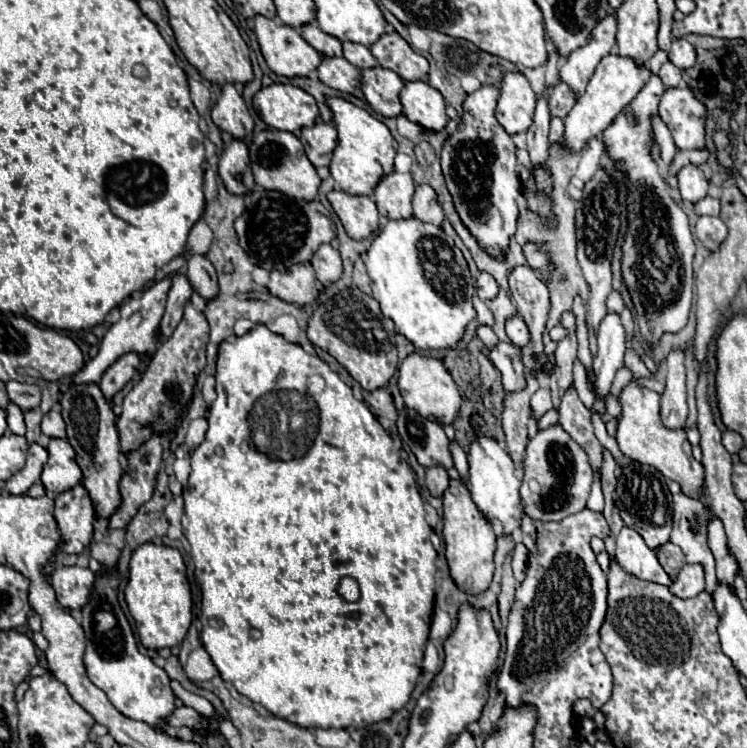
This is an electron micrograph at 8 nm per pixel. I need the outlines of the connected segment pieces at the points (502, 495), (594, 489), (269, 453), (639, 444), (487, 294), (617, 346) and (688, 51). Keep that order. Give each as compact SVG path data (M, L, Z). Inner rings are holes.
M478 434L474 436L468 450L468 466L470 466L468 490L472 494L472 500L488 520L498 518L504 526L504 534L510 534L518 526L518 514L522 512L520 494L518 494L520 480L514 476L514 462L510 454L504 448L500 448L494 438Z
M594 472L594 480L591 487L591 493L587 500L587 508L602 512L604 508L604 495L602 492L602 485L601 485L601 474L600 472Z
M258 324L254 330L250 330L246 336L232 336L228 340L224 340L220 344L220 358L218 358L218 366L216 366L216 400L210 404L210 410L208 410L208 432L206 432L206 438L204 442L190 454L190 464L192 464L192 472L190 472L190 480L188 480L188 486L184 488L182 496L184 496L184 516L182 516L182 528L184 528L184 536L186 540L190 542L190 556L194 560L194 566L196 566L196 578L200 582L200 588L202 588L202 614L204 614L204 620L208 616L216 616L220 620L220 628L218 630L212 630L208 624L204 624L202 628L202 644L206 648L206 652L210 654L212 662L216 664L220 676L224 682L230 682L242 696L246 696L250 702L254 704L260 704L262 708L266 708L270 714L278 716L278 718L284 718L292 724L298 724L302 728L348 728L348 726L368 726L368 724L374 724L374 722L380 722L380 720L386 720L390 718L396 710L400 710L408 700L410 700L410 694L414 690L414 684L416 684L416 678L420 676L420 668L416 666L416 658L422 658L422 648L424 648L424 642L428 640L428 632L430 632L430 616L432 616L432 606L434 606L434 590L436 590L436 582L434 582L434 574L436 574L436 550L432 548L432 542L430 542L430 534L432 534L432 528L428 526L426 522L426 510L424 510L424 502L418 494L418 488L416 488L416 476L412 472L412 468L408 466L406 460L402 460L400 452L396 452L394 448L394 442L392 438L388 436L388 432L380 426L380 422L376 420L376 416L364 406L364 402L356 400L354 394L352 394L352 388L346 386L336 372L330 370L330 366L326 362L322 362L318 356L310 356L306 354L298 344L292 344L288 340L284 340L282 336L278 334L272 334L266 326ZM310 374L320 374L324 380L326 380L326 386L320 394L310 394L308 392L308 376ZM242 444L248 444L250 448L248 450L242 450ZM344 574L350 574L352 578L356 578L358 583L360 596L358 602L354 604L348 604L342 596L338 596L336 592L336 586L340 582L340 578ZM248 628L258 628L262 632L262 636L258 640L252 640L248 638Z
M630 380L620 392L622 414L618 418L616 442L620 452L630 460L650 464L658 468L666 478L678 482L682 492L690 498L704 498L704 470L702 464L692 458L692 446L686 442L684 430L666 430L660 422L660 396L636 380Z
M480 274L478 276L478 298L480 300L494 300L498 294L498 284L490 274Z
M606 314L598 332L598 356L594 358L594 396L606 400L616 372L624 366L624 328L620 316Z
M674 38L672 48L670 48L670 62L674 66L678 66L680 70L694 66L694 62L696 62L694 46L690 42L686 42L684 38Z

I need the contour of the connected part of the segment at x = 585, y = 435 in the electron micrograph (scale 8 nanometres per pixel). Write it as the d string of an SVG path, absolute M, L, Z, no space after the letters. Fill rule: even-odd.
M568 388L564 392L556 410L558 410L560 426L586 450L592 468L598 470L600 464L602 464L602 446L600 446L600 442L596 440L596 436L592 432L590 412L580 402L576 388Z

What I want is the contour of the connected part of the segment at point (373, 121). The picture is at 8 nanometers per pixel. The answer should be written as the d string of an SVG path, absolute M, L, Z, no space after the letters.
M326 98L328 108L332 110L332 120L338 132L338 144L332 152L330 174L336 184L348 194L364 194L370 196L386 174L394 170L394 156L396 156L396 140L390 134L388 126L378 118L370 116L364 108L350 104L344 98Z

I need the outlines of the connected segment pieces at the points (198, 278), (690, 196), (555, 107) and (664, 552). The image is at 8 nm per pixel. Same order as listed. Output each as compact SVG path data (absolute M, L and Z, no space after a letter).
M192 256L188 260L186 276L192 282L194 292L198 292L206 302L210 302L210 300L214 300L218 296L220 288L218 288L216 270L204 256Z
M688 164L684 166L678 174L678 188L680 188L680 194L684 200L690 200L690 202L698 202L702 200L706 194L708 194L708 180L704 176L704 172L694 166L694 164Z
M560 82L558 86L554 86L554 88L550 90L548 108L550 108L550 116L552 116L552 118L558 116L558 118L566 120L566 116L568 116L568 112L572 110L574 104L576 104L574 94L572 94L572 90L570 90L564 82Z
M666 542L660 548L656 548L656 554L658 554L658 560L660 560L662 568L666 570L666 574L670 578L676 578L678 572L682 570L682 566L684 566L684 554L682 554L682 550L676 544Z

